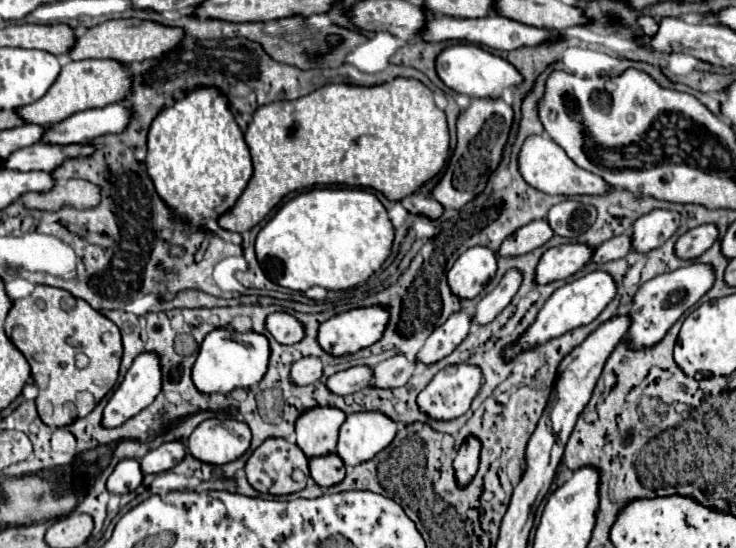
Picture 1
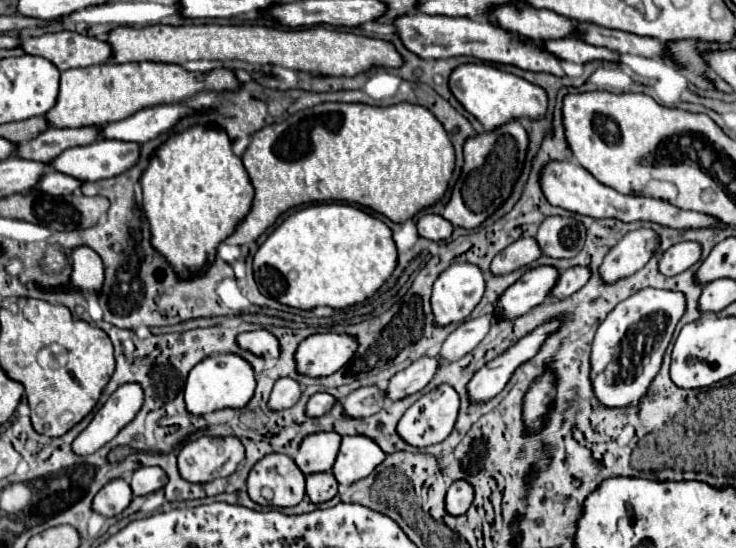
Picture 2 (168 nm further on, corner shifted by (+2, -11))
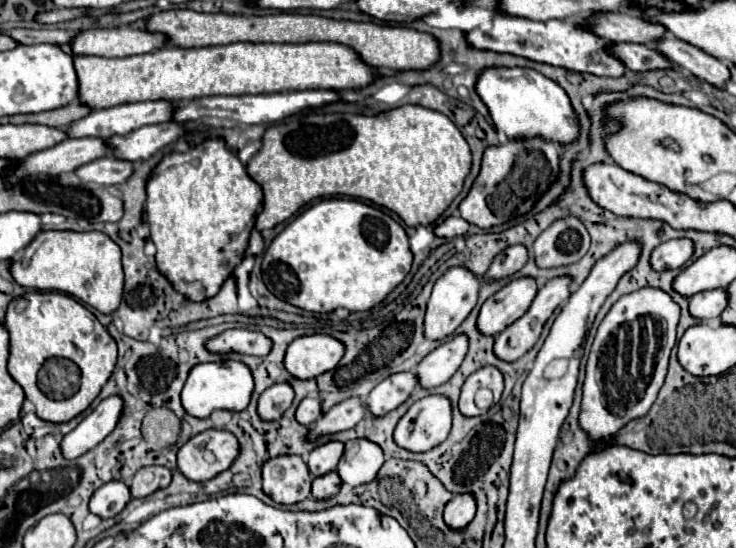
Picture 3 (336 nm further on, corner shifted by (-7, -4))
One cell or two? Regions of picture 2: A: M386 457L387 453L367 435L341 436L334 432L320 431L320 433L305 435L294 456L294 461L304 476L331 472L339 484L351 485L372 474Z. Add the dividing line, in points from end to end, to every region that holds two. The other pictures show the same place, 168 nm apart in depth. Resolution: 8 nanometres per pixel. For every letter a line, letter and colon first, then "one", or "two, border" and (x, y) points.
A: two, border (341, 436), (340, 445), (331, 466), (331, 471)

